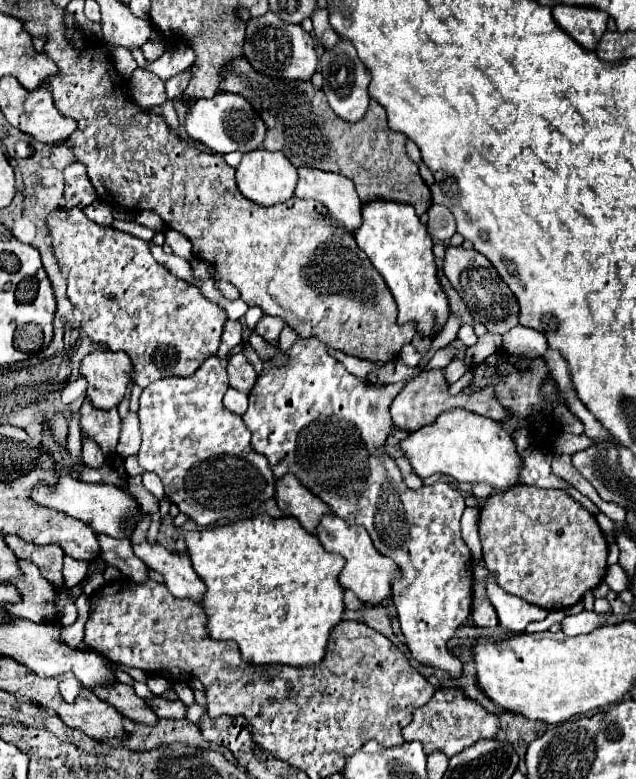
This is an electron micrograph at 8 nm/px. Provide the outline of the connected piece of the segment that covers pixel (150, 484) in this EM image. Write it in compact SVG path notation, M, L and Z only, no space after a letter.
M143 473L143 485L161 501L165 497L163 493L163 483L159 481L159 477L155 473Z

